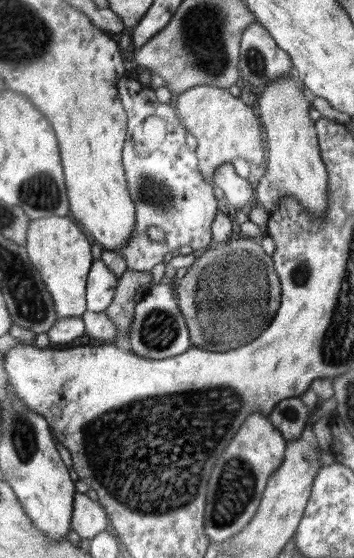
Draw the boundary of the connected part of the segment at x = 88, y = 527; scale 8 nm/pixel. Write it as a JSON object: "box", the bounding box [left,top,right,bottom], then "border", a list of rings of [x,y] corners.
{"box":[71,492,109,540],"border":[[[75,492],[71,528],[81,539],[91,540],[97,534],[105,532],[109,521],[107,513],[99,502],[87,497],[85,493]]]}

